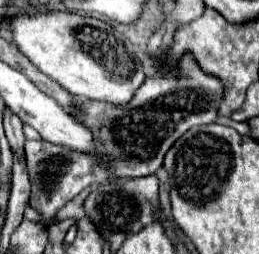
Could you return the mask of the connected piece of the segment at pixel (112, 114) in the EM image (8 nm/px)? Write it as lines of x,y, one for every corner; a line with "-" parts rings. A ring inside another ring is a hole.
170,51
166,55
156,53
152,61
154,75
144,79
144,83
136,89
136,95
124,103
124,107
86,99
78,101
80,123
84,123
84,127
88,127
94,135
94,155
84,155
68,147
56,147
48,141
26,141
28,175
32,183
30,207
42,215
44,229
82,189
104,183
112,179
112,175
152,175
158,167
162,167
162,159
172,143
190,127
216,123
218,107
224,97
224,85
214,75
204,73
200,65
196,65
194,57
182,55
178,61
172,61

